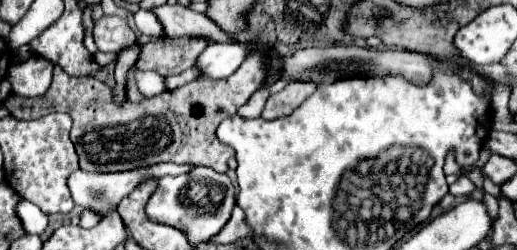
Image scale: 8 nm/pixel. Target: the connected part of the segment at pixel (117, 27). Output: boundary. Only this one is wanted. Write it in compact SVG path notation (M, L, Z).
M102 17L94 23L94 41L100 51L118 53L136 41L134 31L122 17Z

